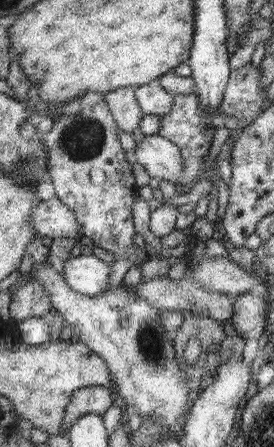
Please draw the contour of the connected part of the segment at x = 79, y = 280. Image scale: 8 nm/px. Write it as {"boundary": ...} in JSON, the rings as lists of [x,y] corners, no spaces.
{"boundary":[[[89,250],[64,260],[62,274],[69,287],[83,295],[96,296],[110,288],[109,265]]]}

